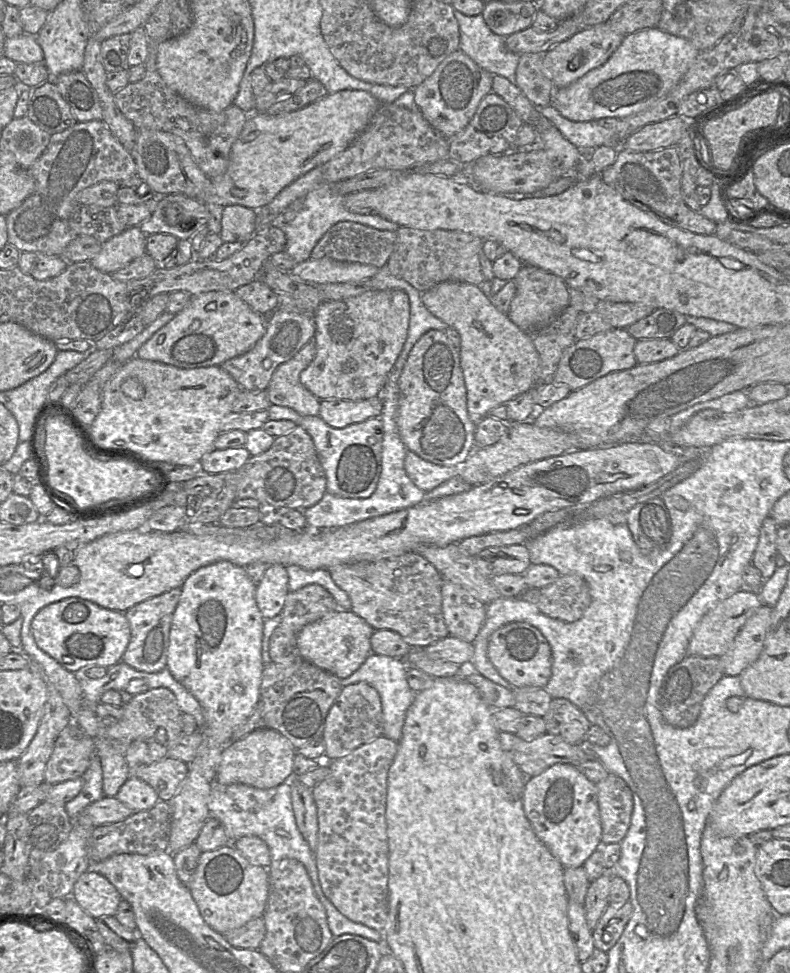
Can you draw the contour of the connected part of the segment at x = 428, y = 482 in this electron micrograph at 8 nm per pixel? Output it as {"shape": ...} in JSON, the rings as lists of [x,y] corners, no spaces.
{"shape":[[[409,450],[405,456],[404,468],[412,482],[425,493],[453,477],[458,477],[458,467],[434,464]]]}

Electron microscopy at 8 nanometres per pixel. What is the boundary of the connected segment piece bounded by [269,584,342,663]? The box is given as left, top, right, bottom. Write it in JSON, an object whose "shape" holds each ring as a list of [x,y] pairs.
{"shape":[[[309,584],[296,591],[289,591],[280,613],[281,622],[270,637],[269,654],[272,662],[282,663],[299,657],[297,635],[307,624],[313,623],[329,613],[342,610],[334,597],[321,585]]]}

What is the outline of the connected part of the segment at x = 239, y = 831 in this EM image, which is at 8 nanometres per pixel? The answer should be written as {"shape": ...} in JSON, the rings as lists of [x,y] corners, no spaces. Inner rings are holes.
{"shape":[[[288,781],[270,789],[258,789],[241,783],[222,785],[215,782],[208,798],[208,810],[210,817],[221,822],[230,843],[243,836],[256,836],[268,845],[271,863],[288,858],[299,861],[305,867],[314,892],[325,909],[327,924],[333,937],[354,934],[383,946],[385,939],[381,933],[349,920],[324,895],[319,881],[315,854],[302,837],[296,824],[291,802],[291,786]]]}

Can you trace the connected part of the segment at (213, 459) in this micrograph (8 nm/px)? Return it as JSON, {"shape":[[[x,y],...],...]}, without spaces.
{"shape":[[[245,447],[213,449],[199,463],[201,472],[218,474],[238,470],[251,457]]]}

